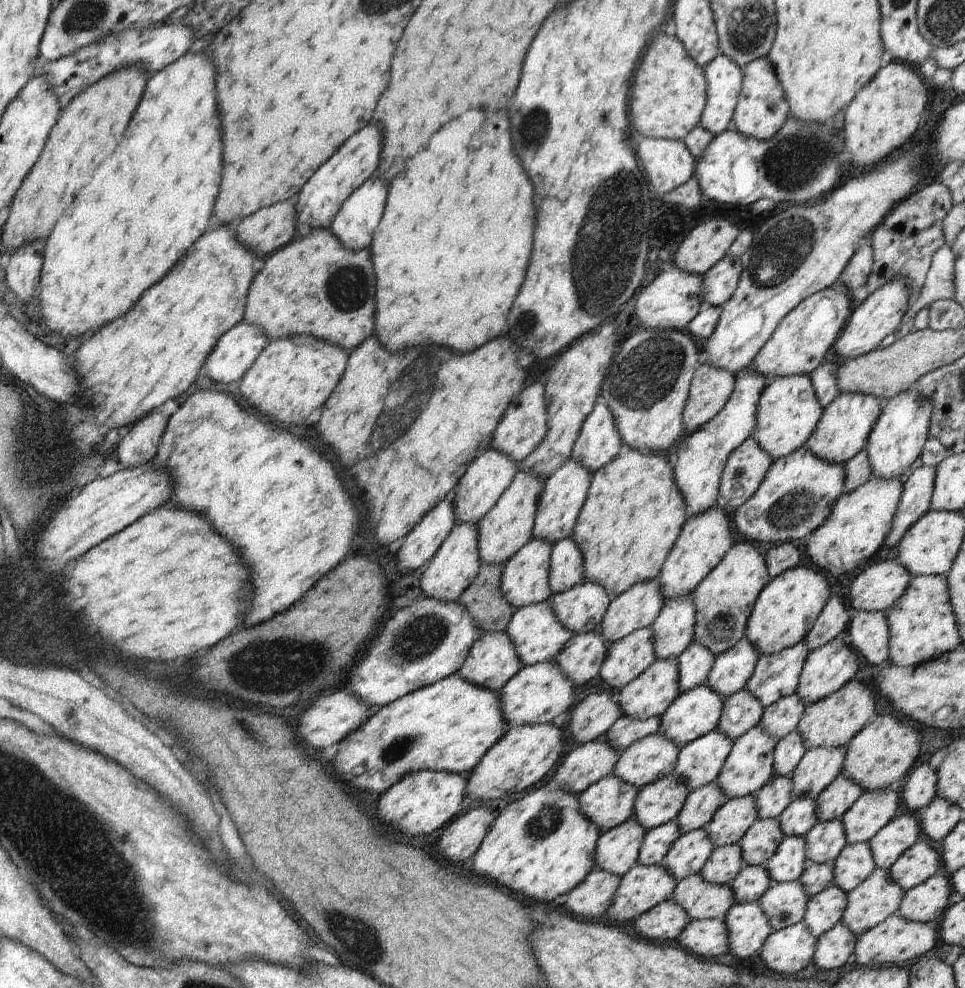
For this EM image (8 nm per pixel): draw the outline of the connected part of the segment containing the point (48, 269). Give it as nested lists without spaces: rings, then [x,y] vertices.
[[[186,53],[172,64],[165,66],[161,71],[154,73],[147,80],[142,98],[140,99],[138,108],[130,120],[128,130],[124,132],[124,142],[118,144],[118,148],[114,150],[114,154],[110,158],[106,157],[106,162],[100,164],[100,168],[94,172],[94,180],[90,181],[88,186],[82,188],[82,192],[74,198],[74,204],[70,204],[64,216],[58,220],[55,227],[51,230],[46,241],[46,252],[43,254],[43,265],[41,277],[39,280],[39,296],[37,303],[40,304],[40,314],[44,320],[44,326],[50,332],[58,332],[62,336],[72,336],[78,338],[84,332],[88,332],[90,328],[102,328],[104,324],[122,318],[138,300],[140,296],[161,281],[166,272],[171,270],[178,260],[184,256],[187,248],[190,248],[208,228],[210,216],[213,215],[214,202],[216,194],[218,194],[218,186],[220,186],[220,138],[218,138],[218,128],[220,128],[220,120],[218,120],[218,112],[216,112],[216,96],[214,96],[214,66],[210,62],[210,58],[204,53],[190,54]]]

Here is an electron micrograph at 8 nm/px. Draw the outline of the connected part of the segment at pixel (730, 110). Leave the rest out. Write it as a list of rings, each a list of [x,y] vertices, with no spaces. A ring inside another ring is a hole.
[[[718,54],[703,68],[708,88],[699,125],[714,136],[728,131],[738,102],[743,69],[726,55]]]

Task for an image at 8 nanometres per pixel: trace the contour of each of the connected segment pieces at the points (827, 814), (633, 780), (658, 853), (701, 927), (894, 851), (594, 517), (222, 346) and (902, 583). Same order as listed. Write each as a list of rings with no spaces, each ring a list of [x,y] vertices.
[[[844,774],[838,775],[816,798],[819,821],[839,819],[864,792],[863,788]]]
[[[660,732],[645,736],[619,753],[613,774],[641,789],[673,774],[681,748]]]
[[[676,818],[670,824],[647,830],[637,862],[641,865],[660,865],[670,845],[679,837],[678,830],[680,828],[676,824]]]
[[[723,918],[691,919],[674,944],[702,958],[716,958],[729,952],[728,931]]]
[[[912,812],[909,813],[892,818],[869,840],[878,869],[889,869],[907,848],[918,842],[921,828]]]
[[[630,449],[623,457],[616,457],[593,473],[585,503],[574,525],[571,539],[582,553],[584,580],[602,585],[611,598],[626,592],[636,583],[659,576],[687,521],[686,503],[675,483],[673,468],[662,455]]]
[[[238,323],[220,337],[205,360],[208,376],[222,384],[238,382],[269,341],[256,325]]]
[[[896,560],[875,563],[856,576],[848,590],[848,606],[870,613],[885,611],[908,588],[913,574]]]

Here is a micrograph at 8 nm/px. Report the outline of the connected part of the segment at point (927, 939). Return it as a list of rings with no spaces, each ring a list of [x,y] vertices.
[[[890,915],[886,920],[857,936],[853,960],[864,967],[897,965],[914,958],[921,958],[936,946],[937,924],[915,923]]]

